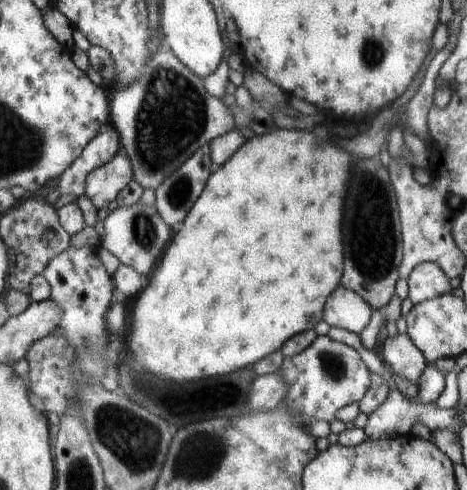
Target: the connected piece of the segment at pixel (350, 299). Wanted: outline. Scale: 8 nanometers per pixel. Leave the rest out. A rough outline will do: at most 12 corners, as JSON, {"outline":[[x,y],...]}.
{"outline":[[338,286],[326,300],[323,320],[359,335],[374,310]]}

